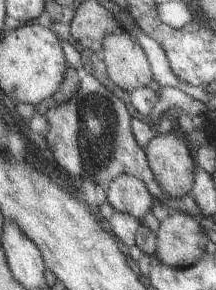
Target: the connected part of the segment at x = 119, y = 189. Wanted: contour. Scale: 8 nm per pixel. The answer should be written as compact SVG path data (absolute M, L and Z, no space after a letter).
M122 174L109 183L105 188L108 203L116 212L127 213L134 219L141 220L156 204L156 201L140 179Z

